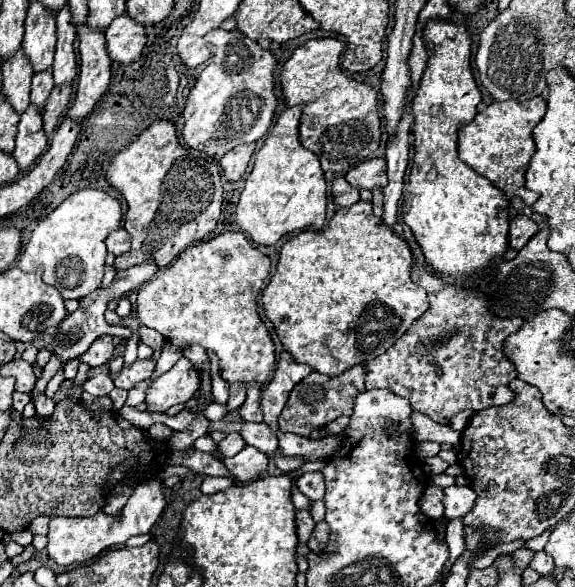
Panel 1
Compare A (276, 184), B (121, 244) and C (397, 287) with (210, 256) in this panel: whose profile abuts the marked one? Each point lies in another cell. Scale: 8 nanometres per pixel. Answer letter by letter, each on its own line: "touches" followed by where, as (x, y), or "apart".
A: touches (248, 238)
B: apart
C: touches (264, 286)

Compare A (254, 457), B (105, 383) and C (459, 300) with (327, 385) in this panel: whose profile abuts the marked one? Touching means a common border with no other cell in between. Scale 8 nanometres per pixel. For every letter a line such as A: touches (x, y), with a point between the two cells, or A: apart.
A: apart
B: apart
C: touches (364, 377)

